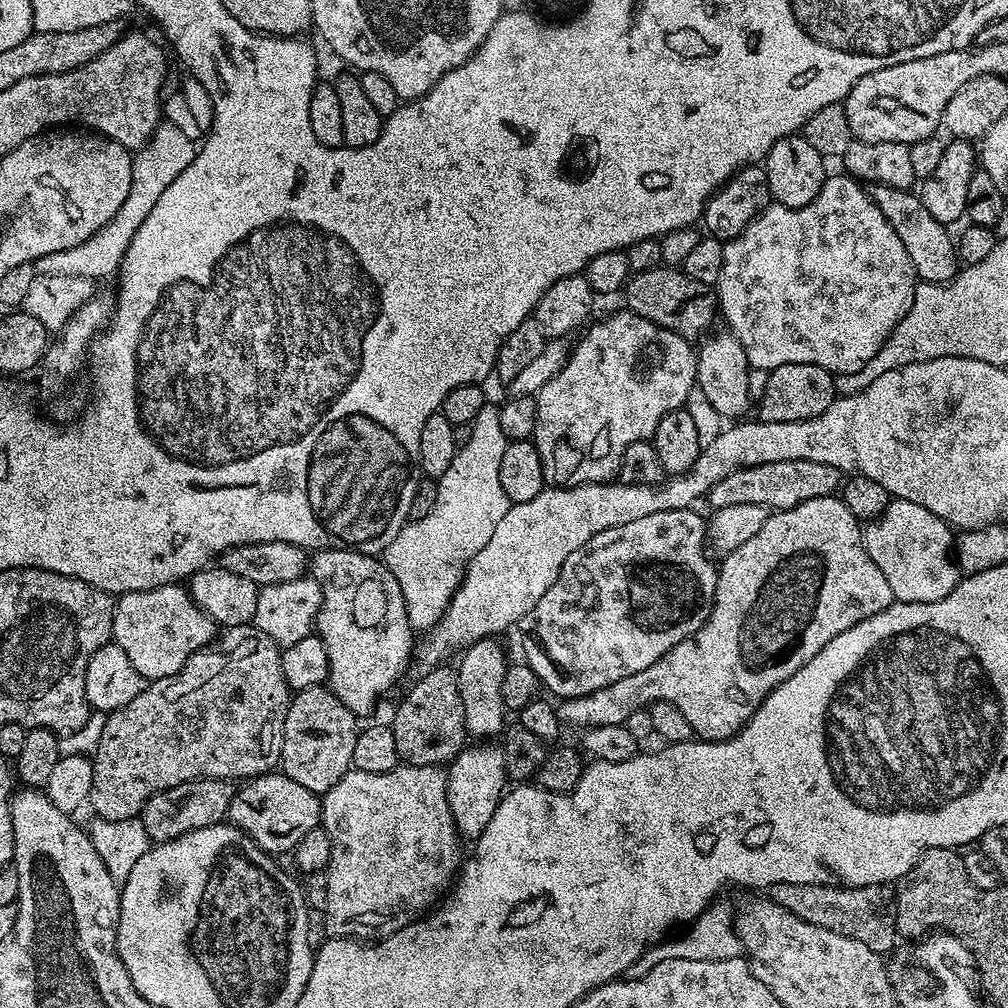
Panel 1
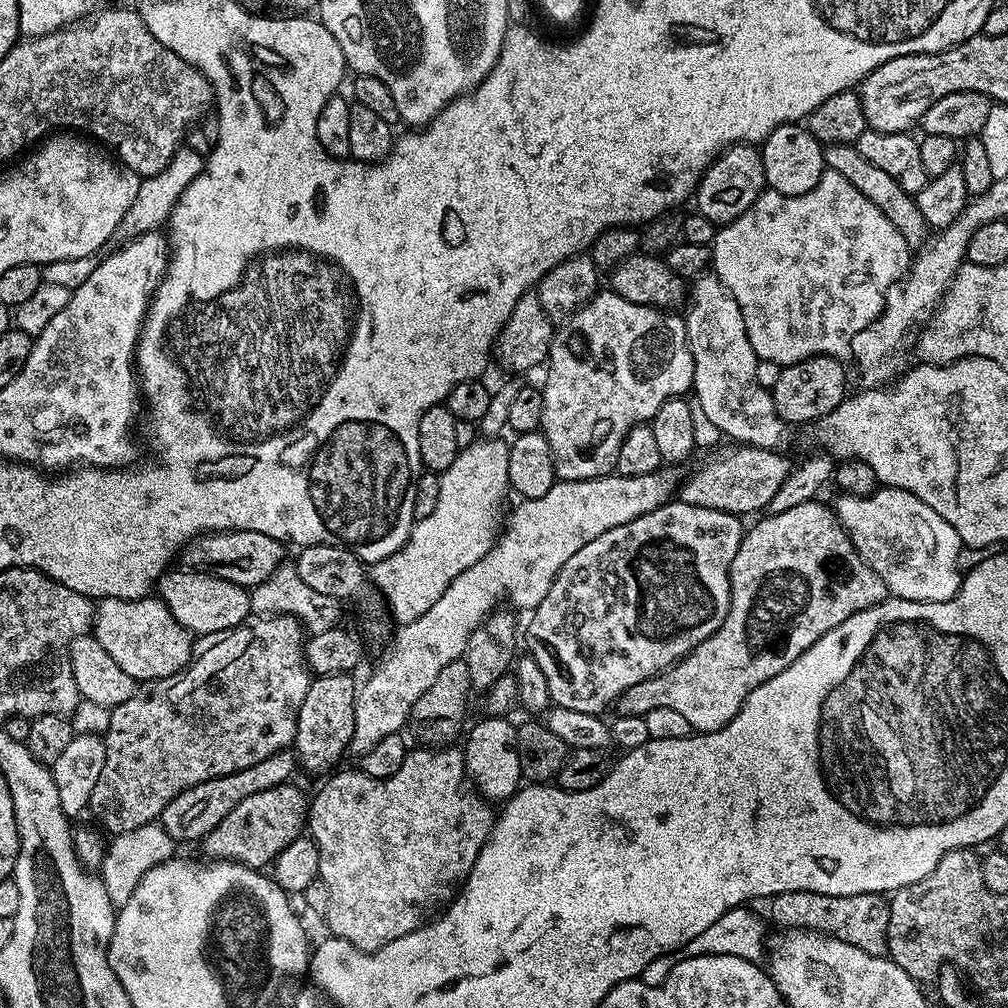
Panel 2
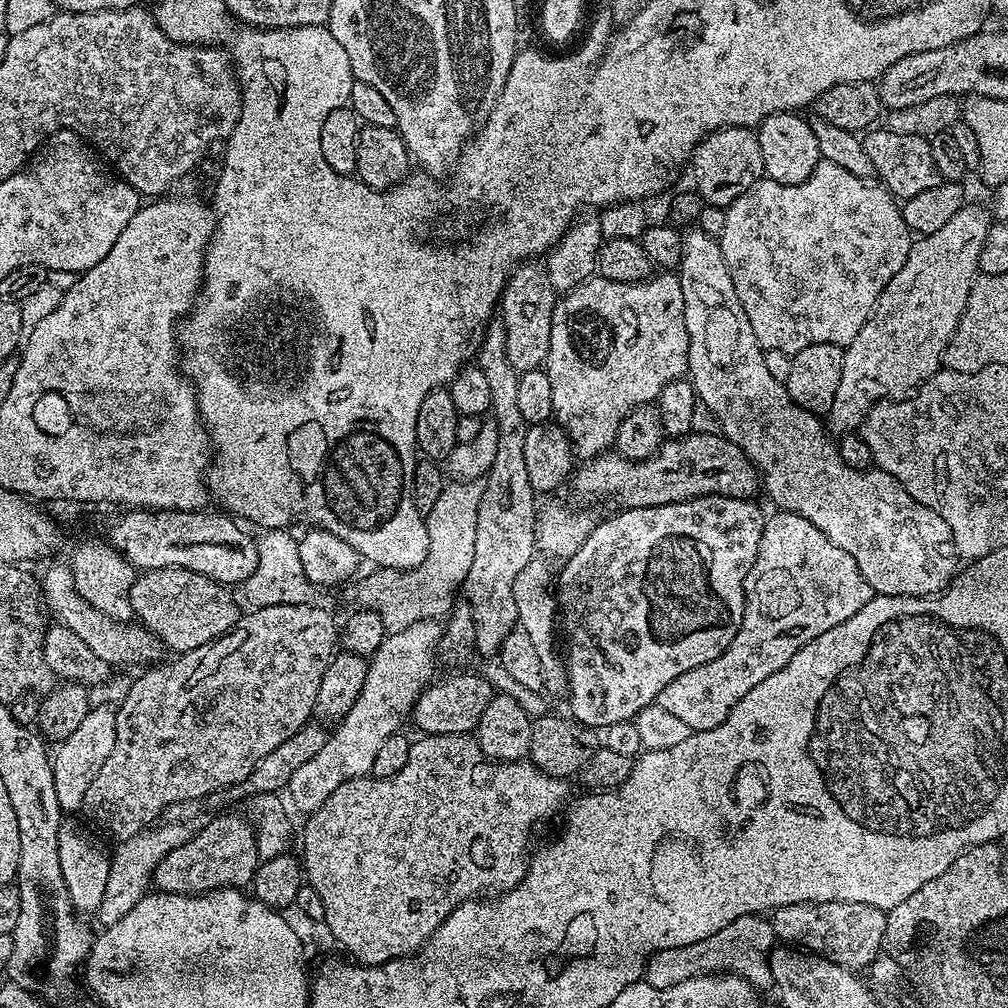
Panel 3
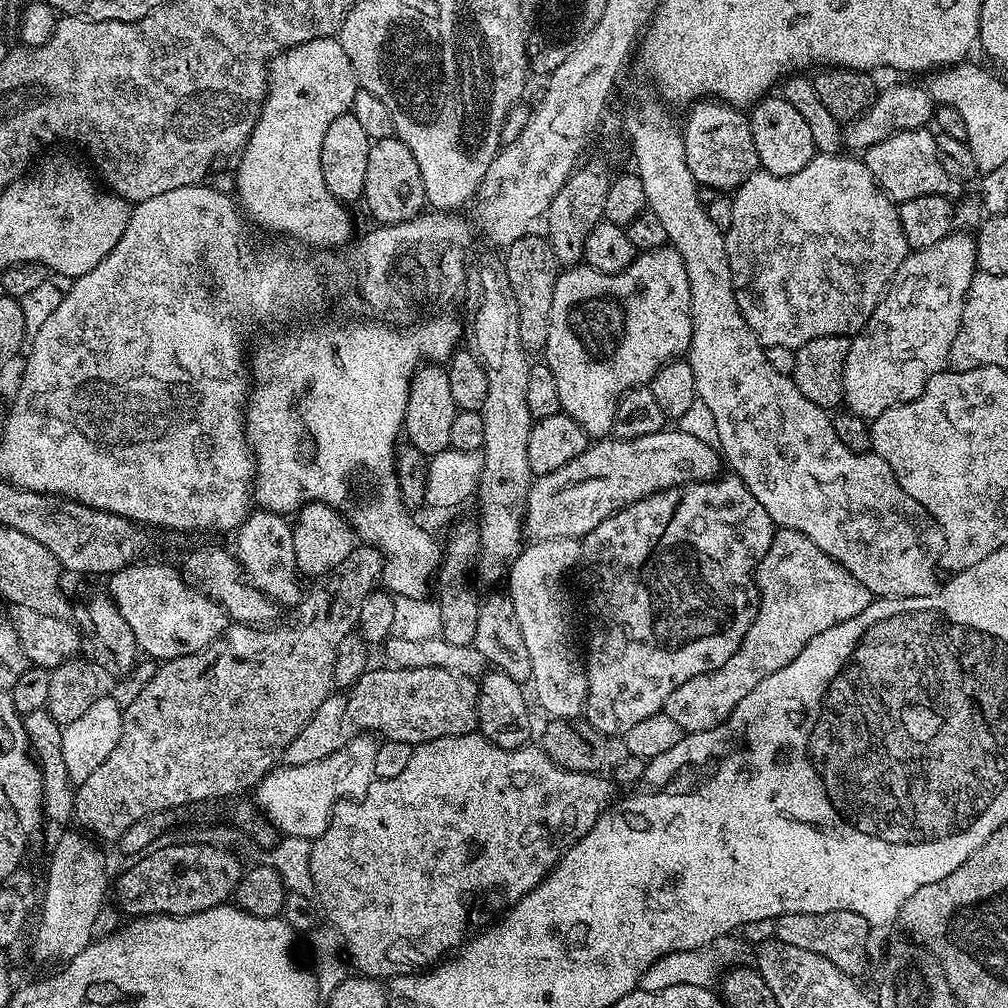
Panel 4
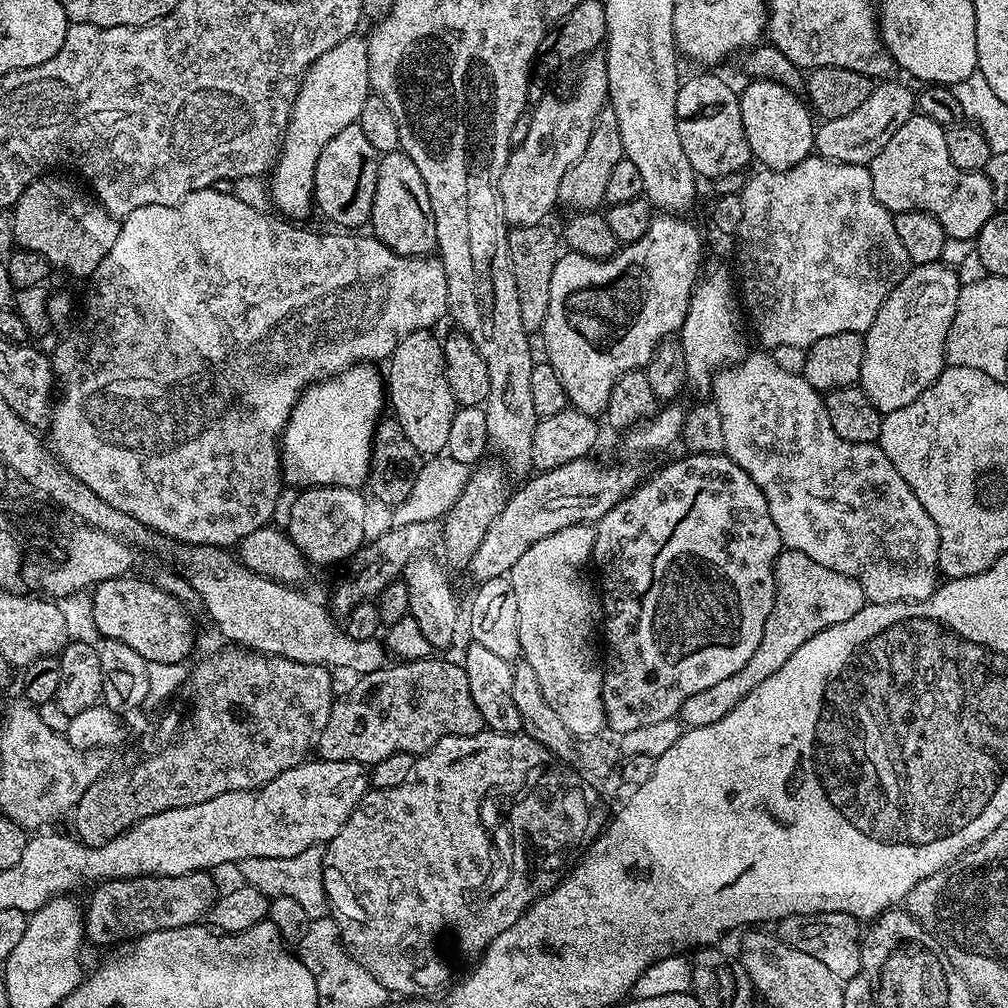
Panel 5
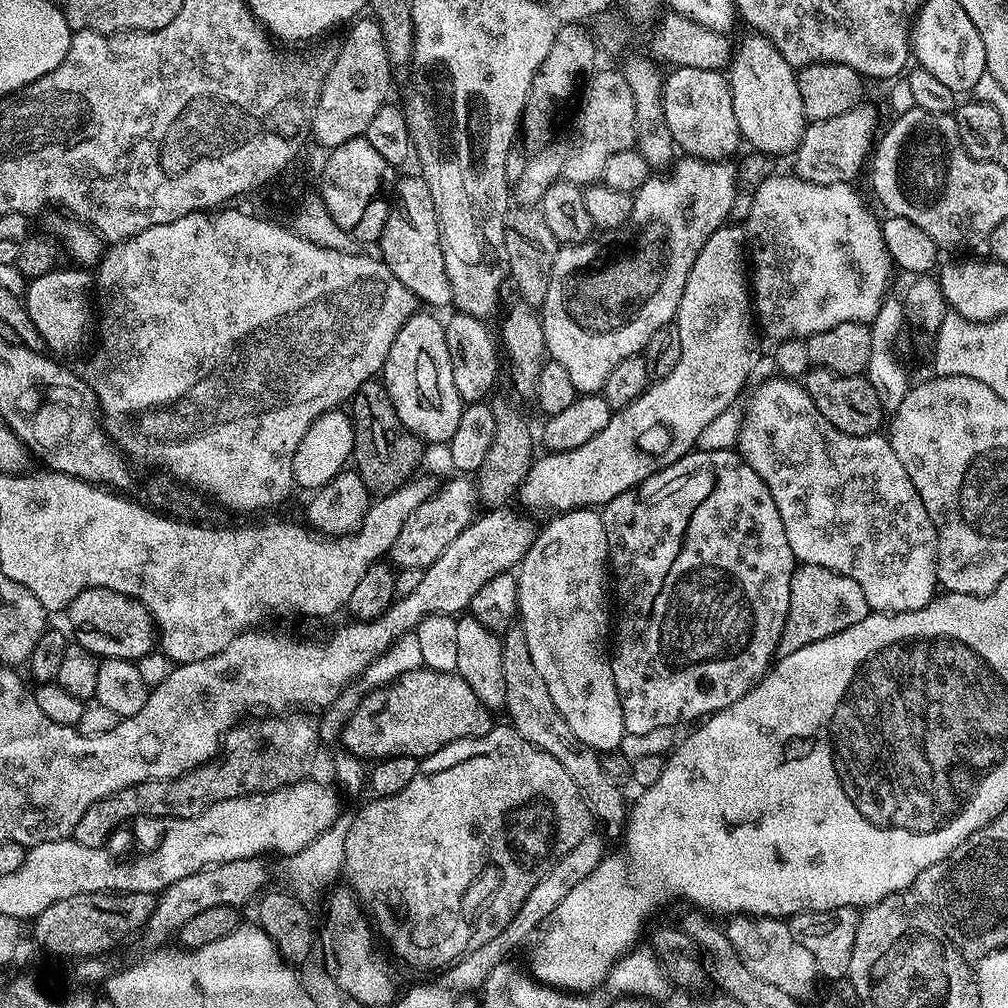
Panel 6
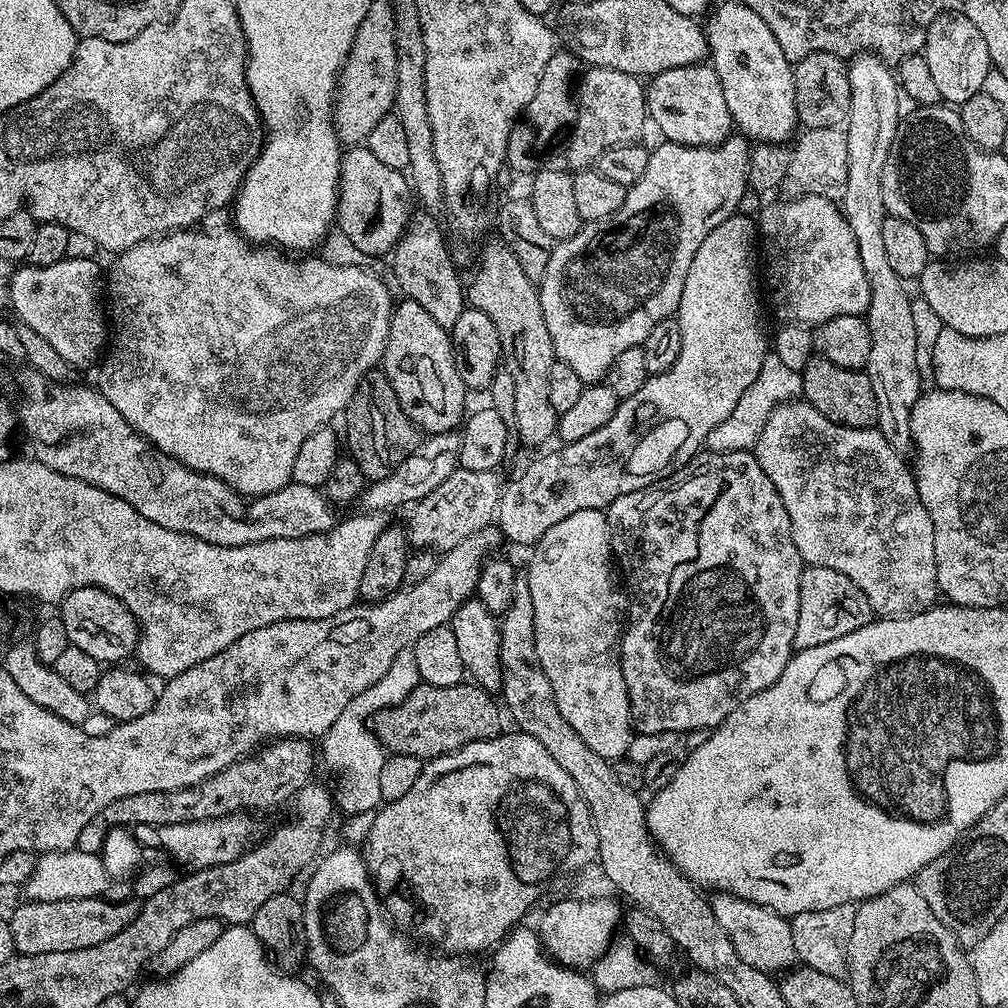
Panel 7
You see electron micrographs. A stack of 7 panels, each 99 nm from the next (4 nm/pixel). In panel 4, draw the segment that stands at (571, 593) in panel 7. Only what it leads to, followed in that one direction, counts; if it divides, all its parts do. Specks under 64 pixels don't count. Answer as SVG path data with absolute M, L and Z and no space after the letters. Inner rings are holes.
M558 538L557 540L537 540L529 543L527 546L521 547L518 558L514 565L514 576L516 572L516 592L514 591L514 599L516 601L516 613L518 614L518 626L522 626L522 638L526 642L526 646L530 653L530 666L532 667L532 678L530 687L536 691L536 700L549 713L552 718L562 720L570 720L579 717L584 711L584 703L586 702L586 690L588 689L588 670L586 667L585 657L576 649L576 640L572 637L572 616L568 613L568 596L564 593L564 579L568 576L568 571L572 567L579 565L582 560L582 544L580 540L571 540L570 538Z

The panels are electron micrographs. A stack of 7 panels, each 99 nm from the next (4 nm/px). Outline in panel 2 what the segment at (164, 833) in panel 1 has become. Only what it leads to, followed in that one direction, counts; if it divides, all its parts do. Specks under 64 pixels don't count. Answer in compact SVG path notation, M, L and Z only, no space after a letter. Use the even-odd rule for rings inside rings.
M295 751L275 752L270 754L270 758L262 758L262 762L254 762L254 766L246 770L238 770L222 778L210 778L206 782L198 782L198 786L190 786L190 790L182 790L178 798L170 798L170 802L166 802L166 810L162 810L158 822L174 842L203 841L210 830L214 830L214 826L218 826L218 822L222 822L222 818L226 818L226 814L234 810L234 806L238 806L238 802L250 798L250 794L258 794L261 790L270 790L279 784L289 783L295 772L298 772Z

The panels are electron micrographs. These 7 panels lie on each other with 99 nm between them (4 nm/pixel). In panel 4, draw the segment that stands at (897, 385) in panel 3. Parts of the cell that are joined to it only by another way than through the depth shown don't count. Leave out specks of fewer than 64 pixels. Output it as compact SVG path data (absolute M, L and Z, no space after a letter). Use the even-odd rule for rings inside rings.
M959 230L949 233L935 246L909 253L895 272L866 326L849 341L846 366L843 367L844 404L849 411L858 417L873 420L890 406L920 397L929 378L947 369L948 354L961 328L965 298L977 270L975 237Z

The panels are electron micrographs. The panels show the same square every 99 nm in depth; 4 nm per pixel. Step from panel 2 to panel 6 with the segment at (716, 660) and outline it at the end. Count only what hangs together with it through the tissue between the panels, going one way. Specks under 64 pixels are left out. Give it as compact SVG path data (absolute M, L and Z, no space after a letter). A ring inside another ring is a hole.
M800 564L790 578L790 608L780 635L779 655L789 656L810 642L830 638L835 632L854 626L854 622L862 622L868 615L866 594L862 594L862 586L854 578L846 578L826 566Z

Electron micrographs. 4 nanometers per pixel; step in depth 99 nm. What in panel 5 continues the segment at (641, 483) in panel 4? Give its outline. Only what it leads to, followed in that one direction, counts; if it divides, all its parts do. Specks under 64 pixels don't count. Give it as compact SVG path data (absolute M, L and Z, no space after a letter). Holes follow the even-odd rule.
M592 459L566 462L566 466L533 475L521 483L525 484L517 492L515 489L509 495L505 509L494 519L494 524L486 531L482 544L474 553L470 565L473 581L508 576L515 569L518 558L522 558L534 542L542 542L542 538L555 534L557 530L566 530L566 526L595 525L611 508L618 506L618 502L640 487L642 475L634 465L608 464L603 468Z

